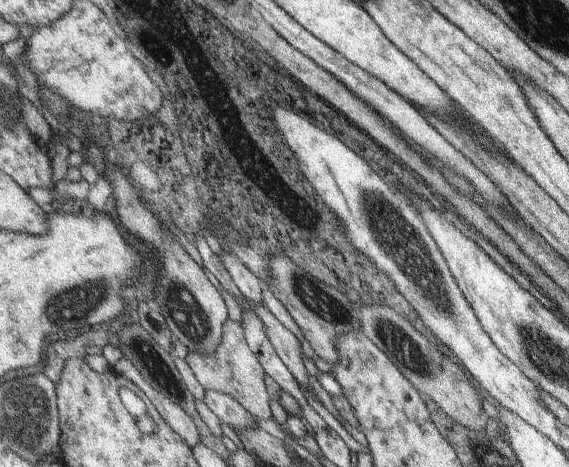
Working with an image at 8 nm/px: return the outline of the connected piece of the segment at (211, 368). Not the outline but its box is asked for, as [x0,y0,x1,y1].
[187,318,272,419]

